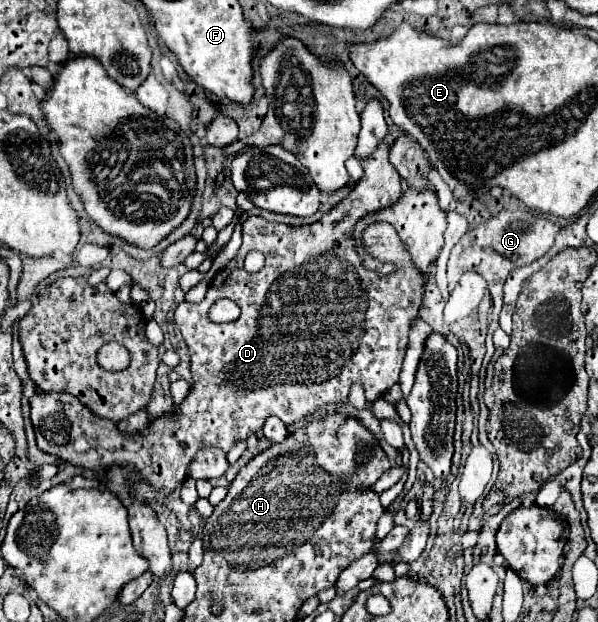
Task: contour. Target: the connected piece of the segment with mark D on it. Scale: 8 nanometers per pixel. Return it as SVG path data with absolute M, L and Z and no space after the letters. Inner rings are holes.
M381 140L373 154L359 158L363 166L361 180L355 182L349 196L325 212L319 222L299 228L267 222L259 216L249 216L243 222L243 244L229 266L215 274L205 300L201 304L179 304L175 308L175 326L181 330L191 354L193 386L171 414L155 418L139 432L125 434L119 430L117 422L93 414L71 394L37 392L31 398L31 420L39 450L73 466L91 470L97 476L119 466L139 474L139 478L153 486L155 492L167 496L189 478L189 464L199 450L219 448L227 454L237 442L245 442L249 434L263 430L269 416L277 416L289 426L327 404L343 406L353 384L363 386L369 402L379 400L395 382L399 382L409 324L417 318L423 296L423 278L415 270L413 286L409 286L409 274L403 278L403 286L395 286L389 276L379 278L375 272L363 270L361 258L353 250L353 224L367 212L391 206L401 196L401 176L389 162L389 150L391 146L387 140ZM249 250L265 254L265 268L257 274L247 274L243 270L243 260ZM219 298L229 298L241 308L241 316L235 322L215 324L209 320L207 312Z

